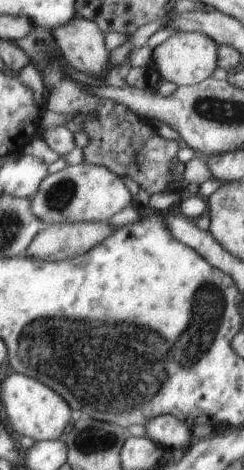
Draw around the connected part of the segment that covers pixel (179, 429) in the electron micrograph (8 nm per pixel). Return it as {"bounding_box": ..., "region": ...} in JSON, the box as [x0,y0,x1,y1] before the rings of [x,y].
{"bounding_box":[145,414,194,451],"region":[[[172,414],[158,416],[145,425],[146,435],[163,451],[188,449],[194,439],[192,429]]]}

